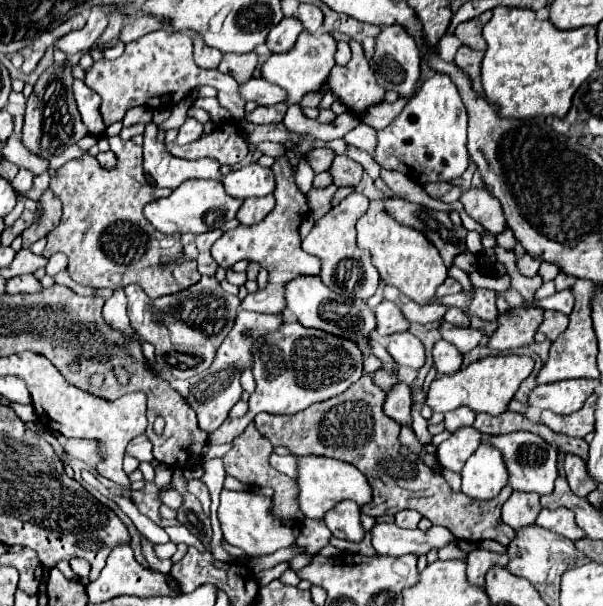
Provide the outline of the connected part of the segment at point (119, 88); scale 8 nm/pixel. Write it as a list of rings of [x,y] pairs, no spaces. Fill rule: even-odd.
[[[153,31],[137,41],[125,45],[125,53],[115,61],[97,61],[85,77],[85,83],[103,99],[101,115],[105,125],[121,121],[125,111],[135,105],[171,107],[177,105],[199,85],[211,85],[219,93],[221,107],[225,107],[235,121],[245,117],[245,101],[237,93],[237,81],[217,69],[201,69],[193,61],[193,41],[179,31]]]

